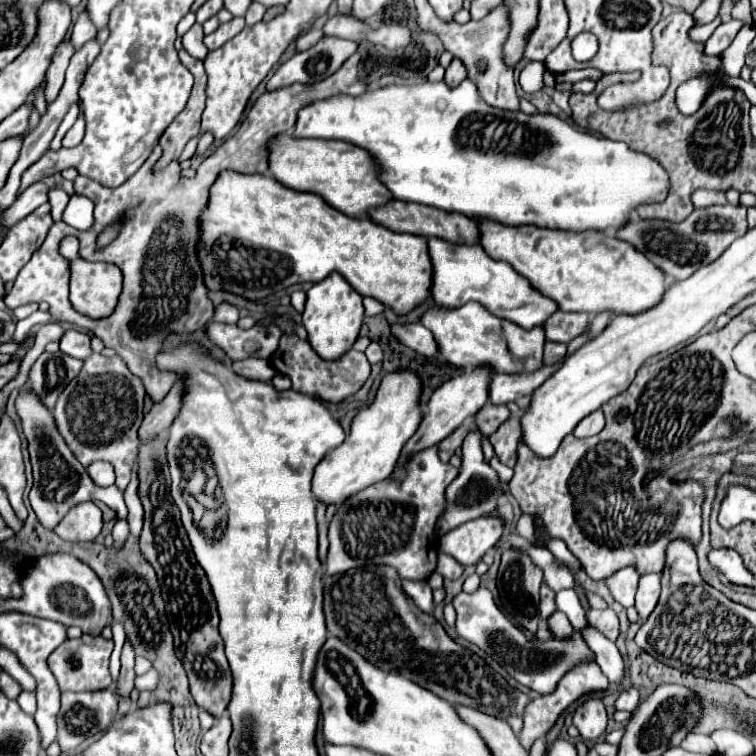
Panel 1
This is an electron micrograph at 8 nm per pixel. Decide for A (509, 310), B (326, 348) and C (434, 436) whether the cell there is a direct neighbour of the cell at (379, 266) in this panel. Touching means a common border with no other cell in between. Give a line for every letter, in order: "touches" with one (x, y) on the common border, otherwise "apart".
A: touches (431, 265)
B: touches (344, 278)
C: apart

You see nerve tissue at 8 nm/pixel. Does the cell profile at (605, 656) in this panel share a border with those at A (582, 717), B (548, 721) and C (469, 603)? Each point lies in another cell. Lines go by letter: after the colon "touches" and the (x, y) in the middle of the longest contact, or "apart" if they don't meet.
A: apart
B: touches (602, 672)
C: touches (588, 645)

